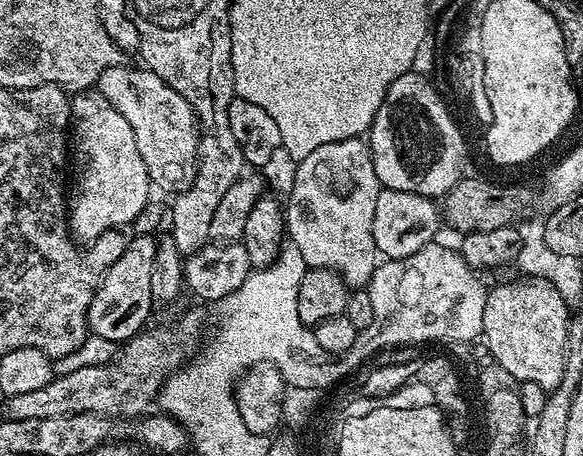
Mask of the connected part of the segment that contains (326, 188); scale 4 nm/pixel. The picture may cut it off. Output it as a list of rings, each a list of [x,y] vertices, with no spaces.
[[[361,138],[339,140],[318,146],[313,153],[297,161],[296,173],[292,176],[292,189],[286,199],[286,232],[290,242],[298,246],[309,268],[331,268],[343,278],[349,289],[360,290],[372,279],[378,263],[374,242],[375,203],[382,185],[374,174],[372,154]]]

